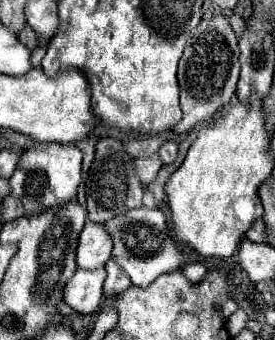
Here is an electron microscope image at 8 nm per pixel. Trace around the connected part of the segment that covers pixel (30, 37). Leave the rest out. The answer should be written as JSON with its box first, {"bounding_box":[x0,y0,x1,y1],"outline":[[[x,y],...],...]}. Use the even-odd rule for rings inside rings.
{"bounding_box":[19,27,39,51],"outline":[[[25,27],[19,33],[19,39],[21,39],[21,43],[25,43],[25,47],[29,47],[29,51],[33,51],[37,47],[37,43],[39,43],[39,37],[37,37],[37,33],[31,27]]]}

